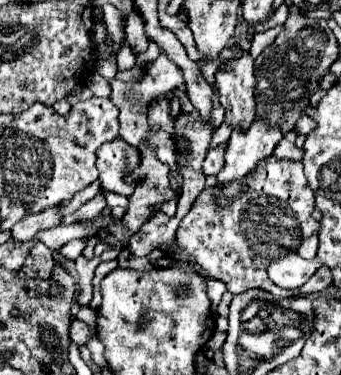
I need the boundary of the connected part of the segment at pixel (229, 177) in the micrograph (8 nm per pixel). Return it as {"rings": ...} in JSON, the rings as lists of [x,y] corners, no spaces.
{"rings":[[[254,121],[254,125],[246,133],[232,133],[226,145],[226,165],[216,175],[218,185],[226,185],[230,181],[244,181],[248,177],[258,161],[272,155],[274,147],[280,143],[282,133],[274,133],[274,129],[266,129],[260,121]]]}

